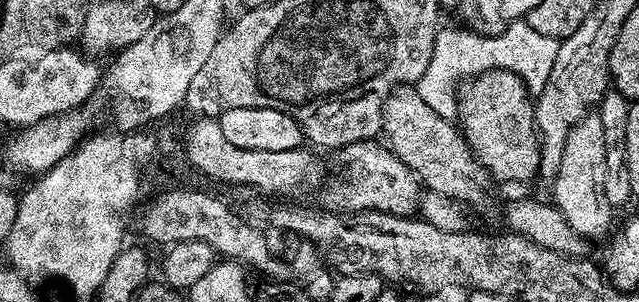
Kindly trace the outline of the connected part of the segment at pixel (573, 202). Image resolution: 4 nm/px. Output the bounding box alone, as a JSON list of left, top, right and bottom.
[552,111,614,238]

